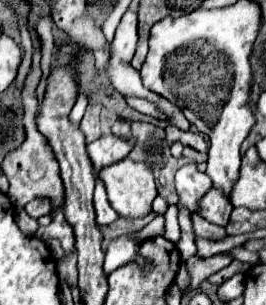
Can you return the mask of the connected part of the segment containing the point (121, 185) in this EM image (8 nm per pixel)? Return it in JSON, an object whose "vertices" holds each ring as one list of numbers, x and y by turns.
{"vertices":[[130,157,112,163,96,175,108,193,110,205,122,217,144,217,152,213,152,201,158,195,152,169]]}

